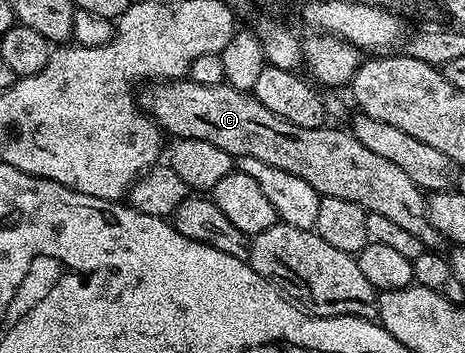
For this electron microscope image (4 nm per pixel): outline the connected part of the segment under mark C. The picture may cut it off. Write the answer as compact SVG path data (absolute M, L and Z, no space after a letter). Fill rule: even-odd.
M174 79L160 83L149 83L140 90L139 103L144 112L150 114L166 134L174 133L174 138L190 137L191 139L207 139L207 143L215 143L215 147L223 147L235 159L239 157L254 157L263 159L263 163L271 163L283 171L291 171L291 175L299 175L299 179L307 179L311 187L322 197L347 199L351 203L359 203L366 213L384 215L399 227L404 227L426 250L433 251L442 244L441 232L434 227L429 218L429 206L423 190L414 183L400 167L375 155L355 139L352 132L341 129L322 127L295 127L295 123L287 123L287 119L279 119L275 111L267 111L263 103L253 96L252 92L236 89L234 85L204 85L188 79Z

